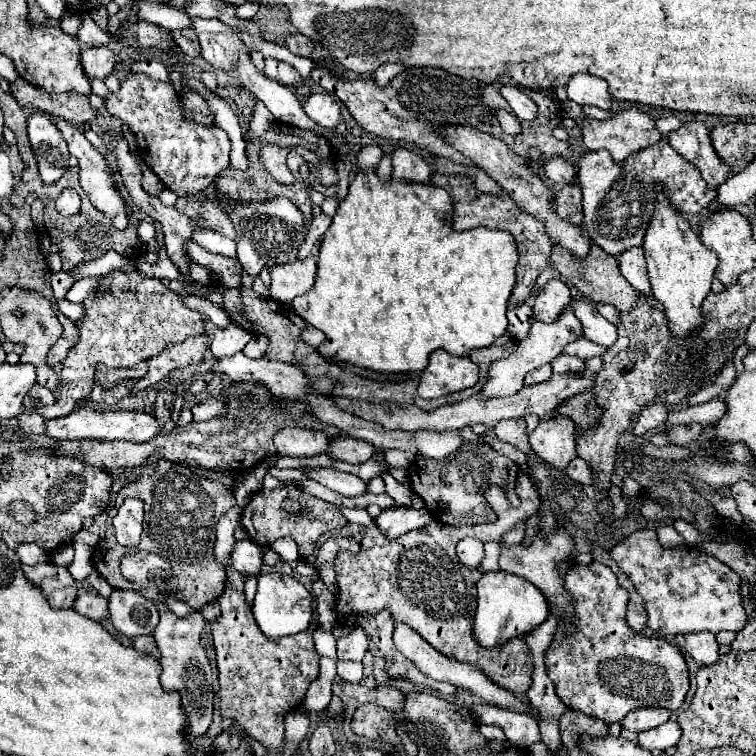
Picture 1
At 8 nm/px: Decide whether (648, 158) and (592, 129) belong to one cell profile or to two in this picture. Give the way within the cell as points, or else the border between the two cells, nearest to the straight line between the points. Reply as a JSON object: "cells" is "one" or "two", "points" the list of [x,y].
{"cells":"two","points":[[589,151],[608,151],[612,158],[620,164],[628,156],[641,152],[644,148],[657,144],[664,138]]}

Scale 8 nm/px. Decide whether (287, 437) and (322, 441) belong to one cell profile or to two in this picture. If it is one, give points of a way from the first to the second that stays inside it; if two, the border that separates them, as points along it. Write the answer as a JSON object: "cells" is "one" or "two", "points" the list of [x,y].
{"cells":"one","points":[[302,447]]}

